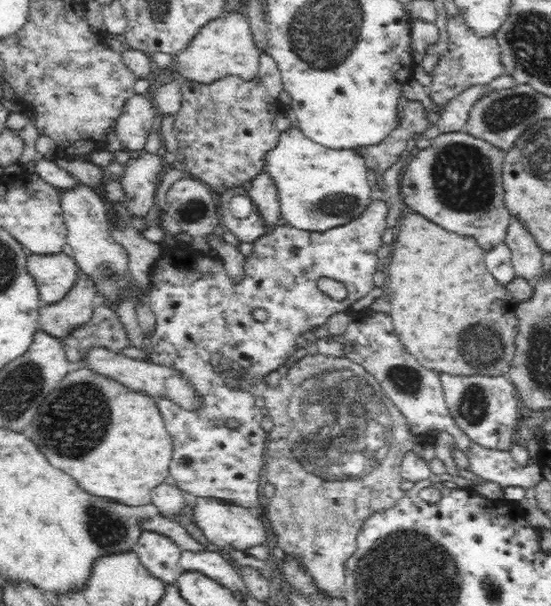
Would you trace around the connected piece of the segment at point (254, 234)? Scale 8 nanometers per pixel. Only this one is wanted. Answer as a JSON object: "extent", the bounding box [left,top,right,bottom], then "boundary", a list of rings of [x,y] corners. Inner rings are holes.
{"extent":[219,190,270,243],"boundary":[[[230,190],[222,196],[222,207],[219,207],[219,214],[224,220],[224,224],[226,228],[234,234],[238,241],[253,243],[258,241],[262,236],[266,235],[270,230],[268,228],[264,228],[260,222],[260,216],[258,214],[257,208],[254,206],[254,210],[252,210],[252,214],[248,216],[248,218],[234,218],[232,214],[230,214],[230,209],[228,203],[230,202]]]}

